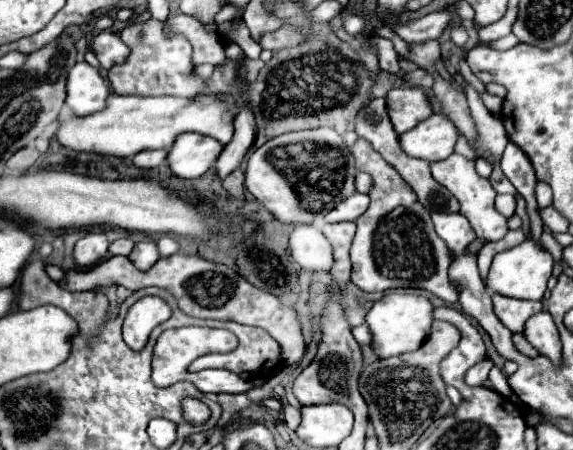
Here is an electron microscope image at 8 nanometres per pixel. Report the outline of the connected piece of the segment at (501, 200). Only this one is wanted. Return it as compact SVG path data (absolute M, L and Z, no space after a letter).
M498 195L496 197L496 209L504 217L512 217L514 215L514 209L516 209L516 199L512 195Z

